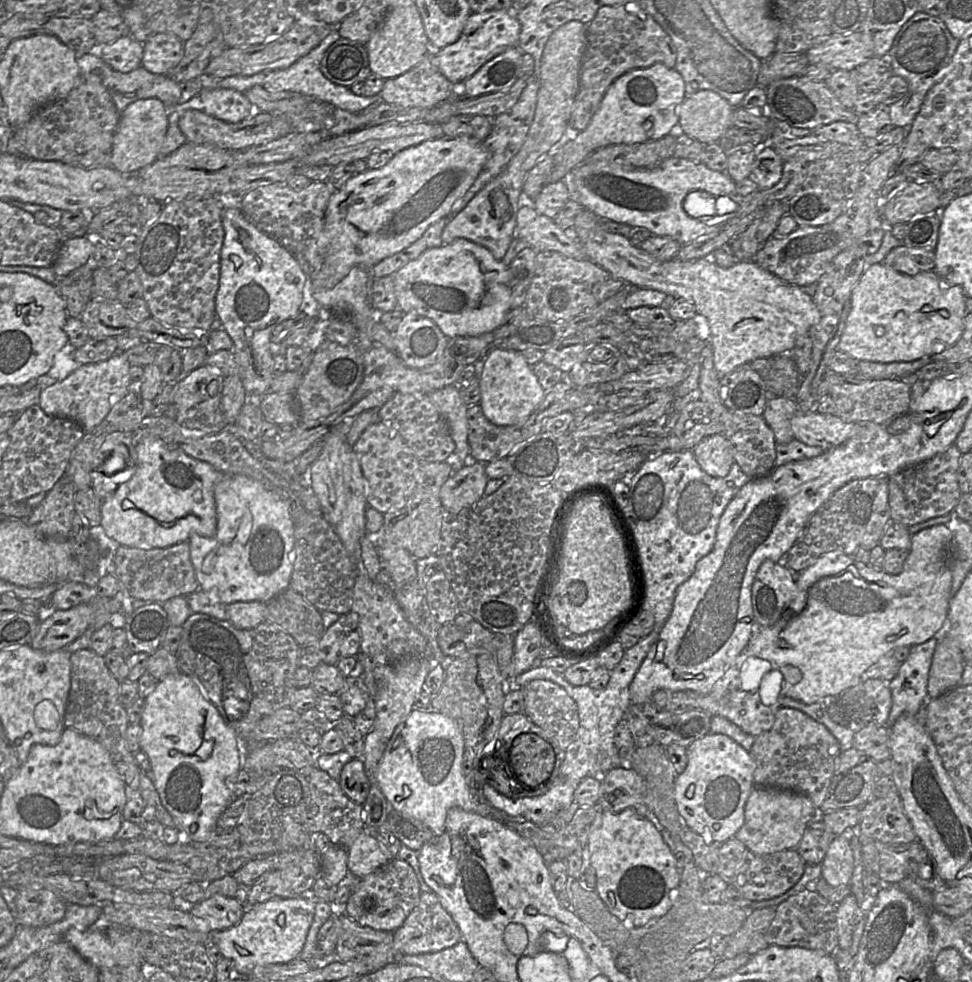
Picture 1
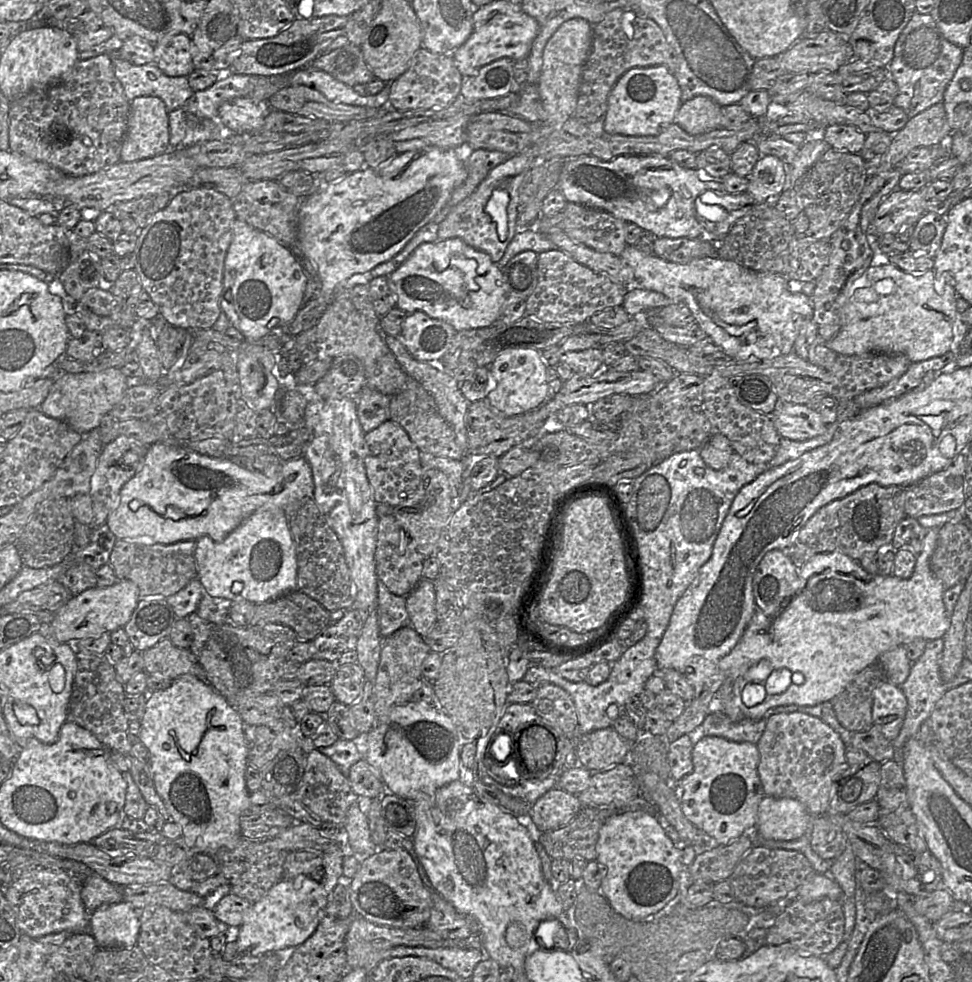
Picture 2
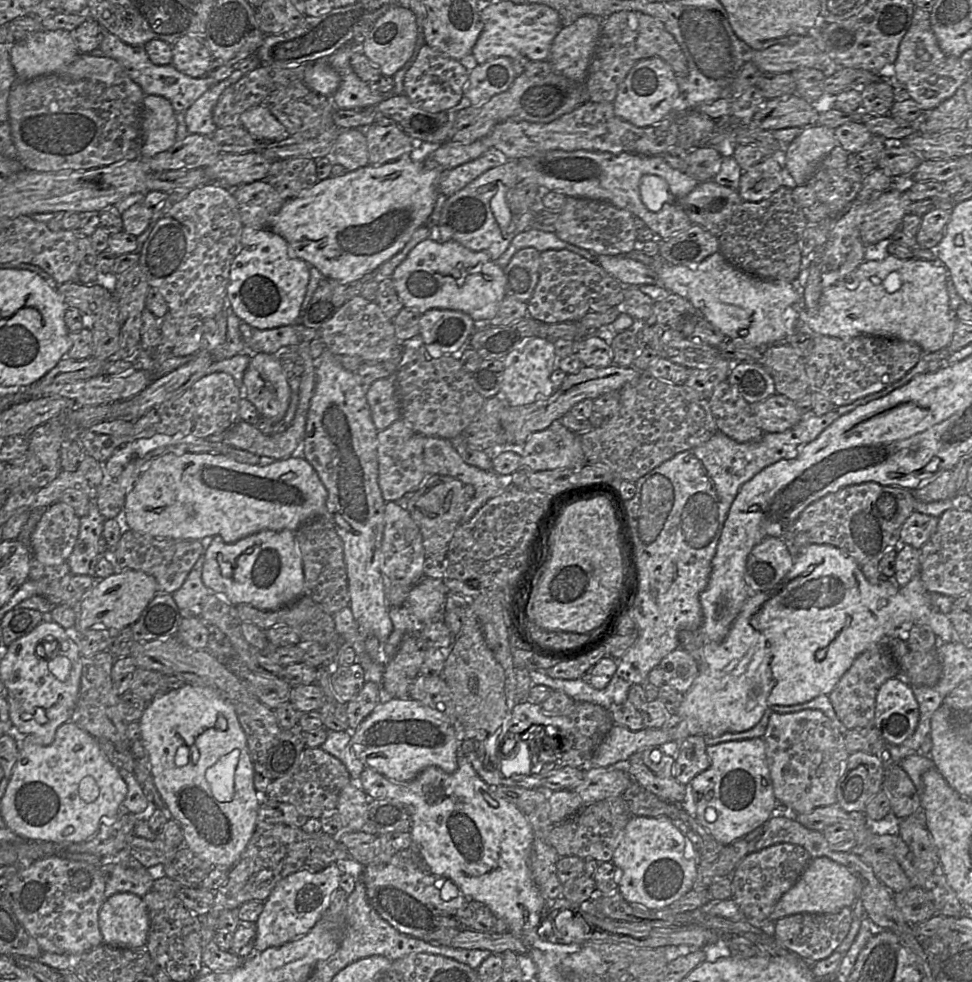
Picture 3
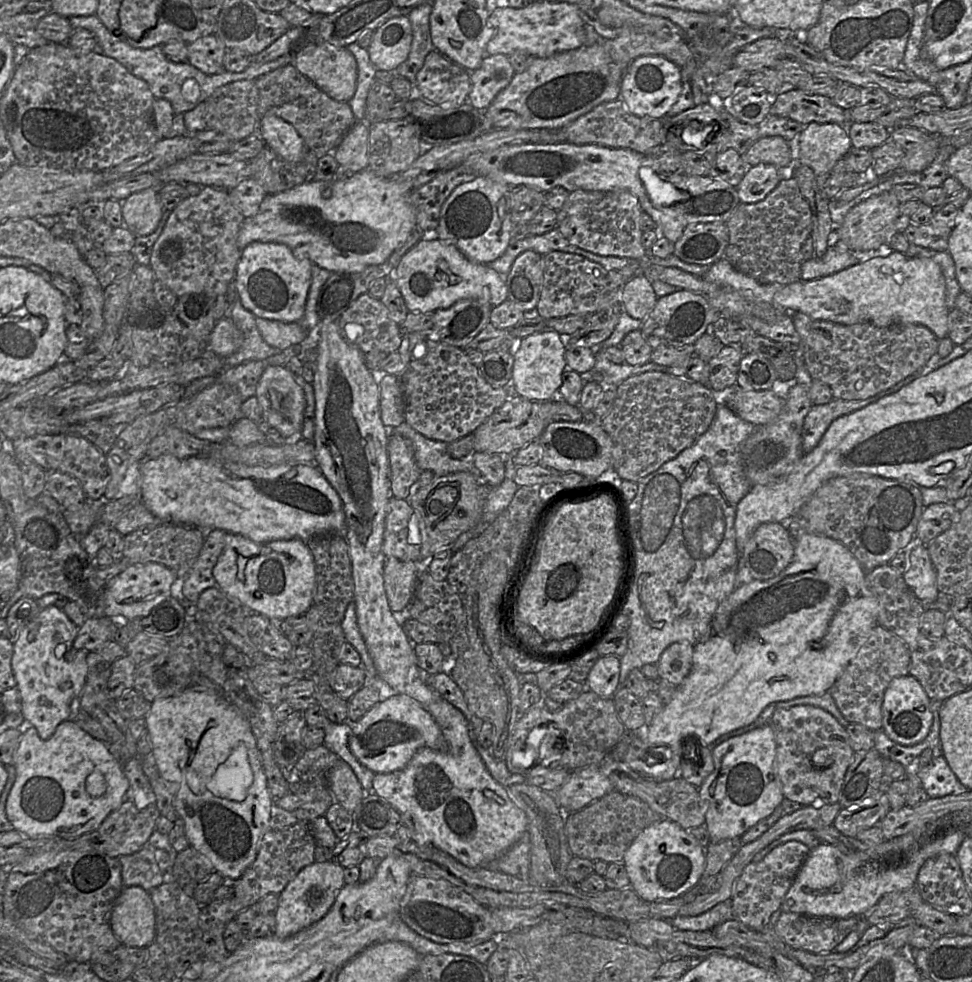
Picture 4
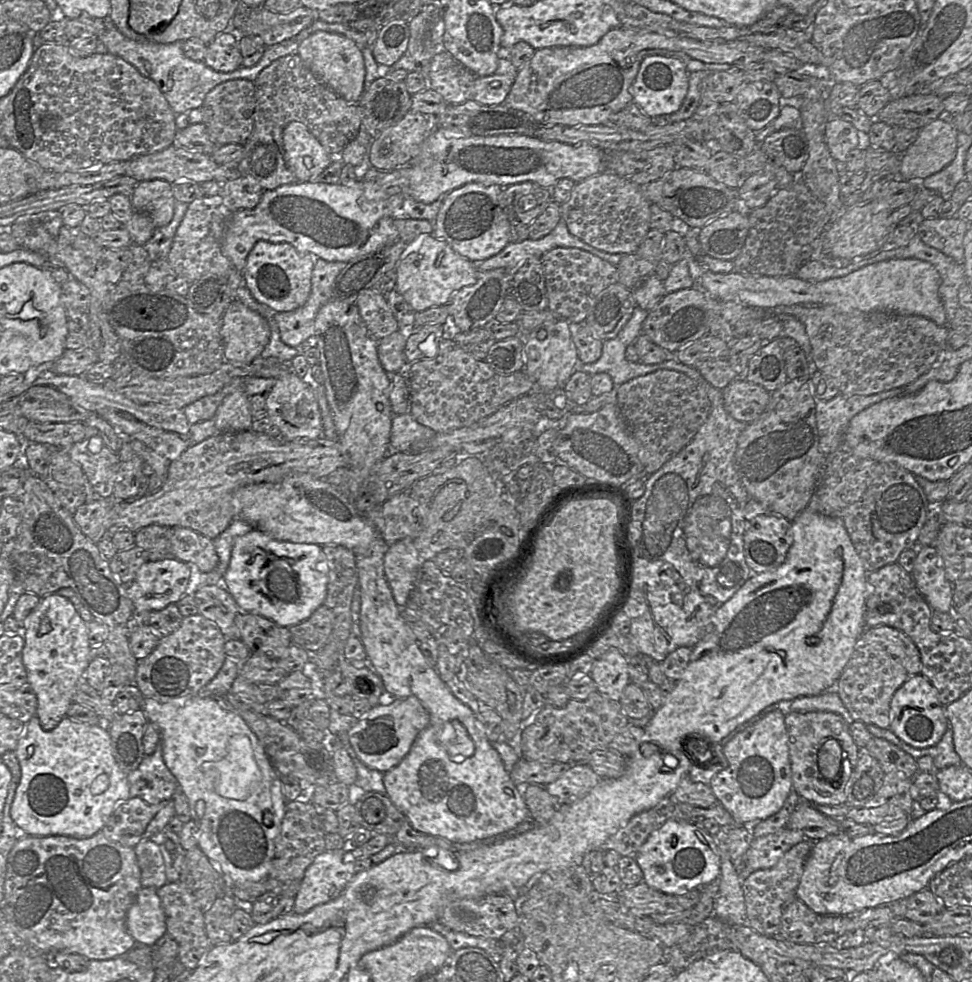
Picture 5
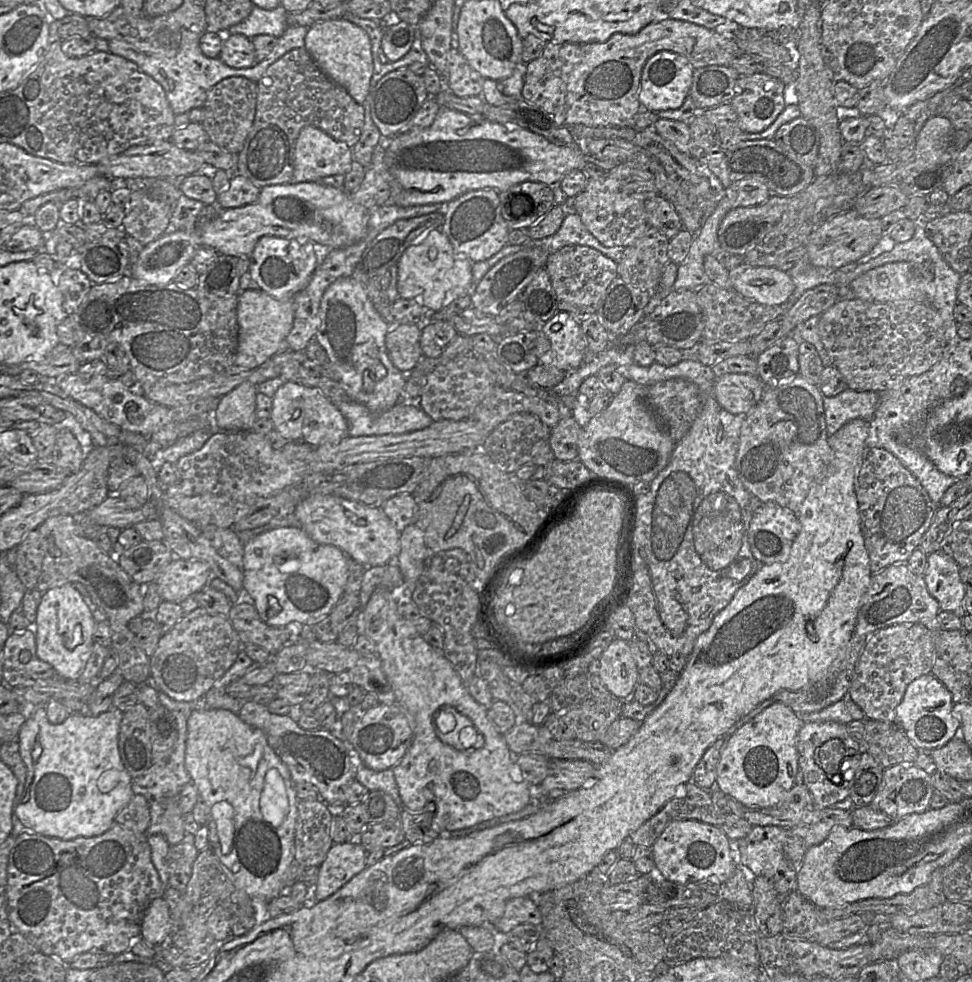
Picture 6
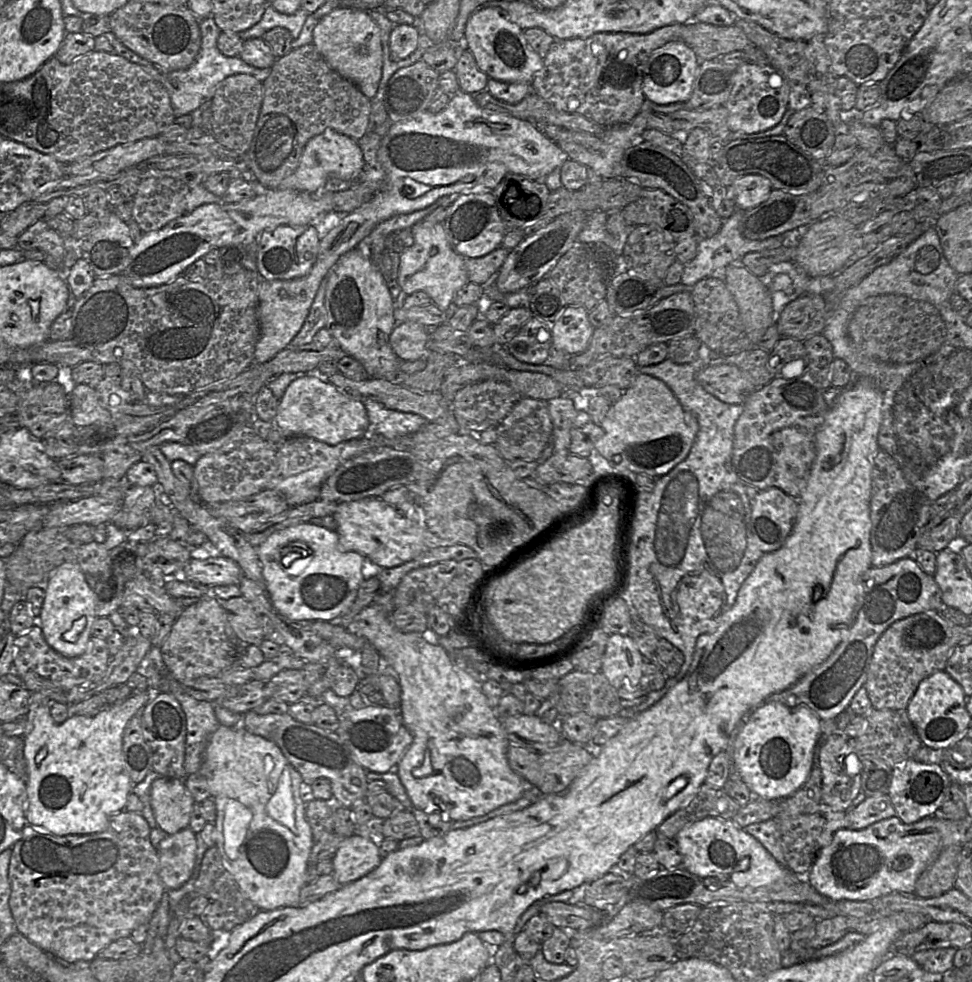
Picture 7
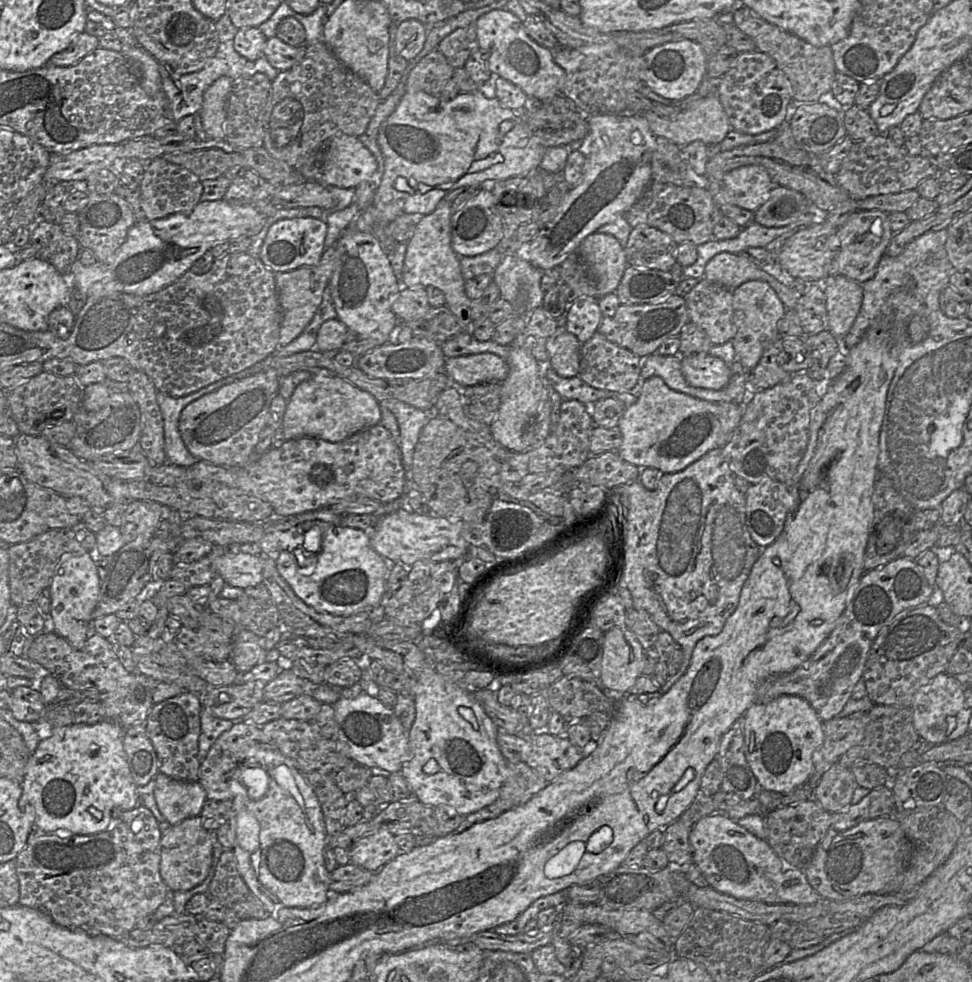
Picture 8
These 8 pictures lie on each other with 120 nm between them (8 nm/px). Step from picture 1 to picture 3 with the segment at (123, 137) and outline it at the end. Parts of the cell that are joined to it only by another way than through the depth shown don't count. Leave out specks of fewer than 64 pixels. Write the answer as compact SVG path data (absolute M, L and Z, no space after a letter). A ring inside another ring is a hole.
M145 95L141 127L140 158L151 158L173 146L177 141L177 121L170 101L160 95Z

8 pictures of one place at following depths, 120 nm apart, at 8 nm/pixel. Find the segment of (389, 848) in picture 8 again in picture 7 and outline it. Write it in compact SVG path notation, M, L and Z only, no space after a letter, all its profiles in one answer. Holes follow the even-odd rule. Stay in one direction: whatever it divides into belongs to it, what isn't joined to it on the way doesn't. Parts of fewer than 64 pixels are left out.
M360 834L345 838L331 859L332 875L341 885L357 881L382 861L379 842Z

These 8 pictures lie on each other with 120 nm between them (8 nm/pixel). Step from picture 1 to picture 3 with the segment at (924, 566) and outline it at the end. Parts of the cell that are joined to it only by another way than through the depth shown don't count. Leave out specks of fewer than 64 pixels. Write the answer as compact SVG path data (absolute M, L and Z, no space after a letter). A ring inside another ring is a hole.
M810 544L807 546L800 554L794 557L794 563L791 568L791 570L787 573L787 575L777 584L777 586L769 591L763 591L763 592L751 592L749 594L749 597L747 598L746 602L744 603L740 613L734 620L729 633L725 637L725 639L721 642L715 643L707 643L705 644L701 649L699 649L699 661L698 661L698 674L696 678L694 679L691 687L687 690L686 693L683 694L682 702L676 712L676 714L669 716L666 723L663 726L675 726L676 727L676 739L672 740L675 741L677 744L680 744L686 737L690 735L696 735L696 736L702 736L704 738L706 737L718 737L725 733L736 733L736 732L742 732L745 730L748 730L755 726L763 716L764 712L770 708L773 705L778 706L791 706L796 704L803 704L805 702L808 702L812 700L813 698L819 696L819 695L829 695L830 692L834 689L835 685L838 683L840 678L843 676L843 674L850 668L853 661L856 659L857 656L859 656L864 651L868 650L872 646L884 642L888 636L891 637L900 637L904 640L904 635L908 633L909 629L914 625L927 625L931 628L935 636L937 637L939 643L948 643L948 642L955 642L955 631L953 629L953 625L951 621L949 620L948 616L946 616L943 613L935 611L931 604L930 604L930 594L936 594L936 593L929 593L921 579L920 574L915 576L909 583L907 583L904 586L897 585L893 579L884 578L877 584L870 583L863 575L861 566L850 556L845 554L843 551L841 551L839 548L834 547L829 544Z

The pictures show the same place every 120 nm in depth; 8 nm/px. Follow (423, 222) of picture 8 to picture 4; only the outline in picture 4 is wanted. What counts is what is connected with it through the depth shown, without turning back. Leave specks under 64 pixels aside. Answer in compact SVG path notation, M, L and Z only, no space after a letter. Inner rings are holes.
M440 239L419 241L402 256L391 278L408 310L415 313L434 313L467 298L488 301L492 307L507 300L505 276L486 264L471 261L456 246Z

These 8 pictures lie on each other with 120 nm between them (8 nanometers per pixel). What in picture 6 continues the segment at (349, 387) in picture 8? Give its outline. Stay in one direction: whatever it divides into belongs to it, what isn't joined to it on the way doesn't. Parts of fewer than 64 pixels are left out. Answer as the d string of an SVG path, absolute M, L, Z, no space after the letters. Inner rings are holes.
M287 381L272 397L271 420L274 429L288 441L305 442L317 447L326 443L338 444L348 436L348 423L341 411L317 387Z

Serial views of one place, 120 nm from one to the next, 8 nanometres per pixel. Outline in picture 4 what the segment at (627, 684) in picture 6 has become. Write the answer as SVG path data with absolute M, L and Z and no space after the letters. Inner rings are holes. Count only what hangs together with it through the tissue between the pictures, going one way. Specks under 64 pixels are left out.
M614 655L601 656L590 670L586 688L601 698L611 699L619 689L620 658Z

